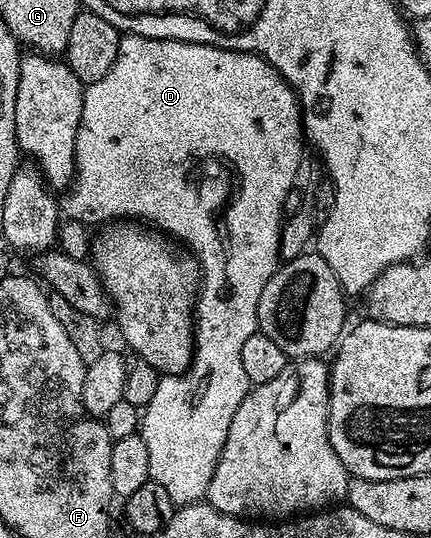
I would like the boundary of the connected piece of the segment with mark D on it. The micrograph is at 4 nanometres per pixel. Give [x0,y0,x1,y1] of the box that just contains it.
[61,34,305,507]

